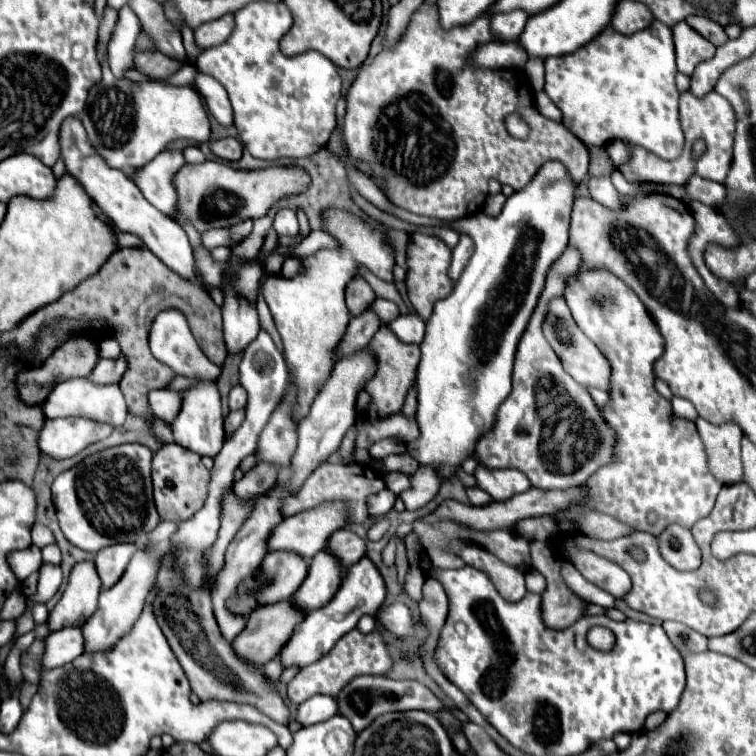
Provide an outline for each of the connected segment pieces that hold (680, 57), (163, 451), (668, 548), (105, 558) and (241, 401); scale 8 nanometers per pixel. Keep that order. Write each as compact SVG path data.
M678 21L672 31L676 45L676 63L680 73L692 75L694 67L700 61L714 57L716 47L706 37L700 37L700 33L696 33L686 21Z
M178 443L162 445L152 457L152 483L154 483L154 503L160 519L174 521L180 525L188 517L192 517L198 509L202 509L208 497L210 471L202 465L200 455L192 453Z
M672 525L660 533L660 553L664 559L680 571L694 571L700 567L700 549L690 533L680 525Z
M110 545L96 553L94 563L104 587L112 587L122 577L132 553L136 553L136 545Z
M242 385L232 387L230 397L228 397L228 405L230 405L230 411L238 411L238 409L246 407L246 389Z

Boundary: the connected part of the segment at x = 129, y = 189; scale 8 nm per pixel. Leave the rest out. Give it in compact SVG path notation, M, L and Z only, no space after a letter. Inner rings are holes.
M68 117L68 121L62 123L60 147L62 147L62 159L66 163L68 173L74 175L80 181L80 185L86 189L86 193L106 211L106 215L116 223L118 231L128 231L128 233L138 235L144 241L144 245L174 273L178 273L184 279L196 281L194 255L192 255L192 247L184 229L176 225L176 221L172 221L168 215L160 213L154 205L150 205L146 197L140 193L140 189L128 179L126 173L108 167L104 159L100 159L96 149L90 145L78 117Z

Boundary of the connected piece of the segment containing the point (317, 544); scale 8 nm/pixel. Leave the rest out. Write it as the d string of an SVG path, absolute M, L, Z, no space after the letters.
M322 503L318 505L316 509L308 509L308 511L302 511L302 513L296 513L292 517L286 517L282 519L270 533L268 541L266 541L266 547L268 551L272 549L288 549L292 553L300 553L300 557L304 557L304 561L312 561L312 557L324 549L328 537L336 531L336 529L342 529L346 525L346 511L344 511L344 505L342 503Z

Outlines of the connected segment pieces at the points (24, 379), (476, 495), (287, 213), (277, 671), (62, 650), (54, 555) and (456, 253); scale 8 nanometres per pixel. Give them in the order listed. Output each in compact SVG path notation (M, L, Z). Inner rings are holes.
M74 337L70 341L66 341L62 347L58 347L48 359L46 359L46 365L40 365L40 367L28 367L28 369L22 369L18 375L16 375L16 389L18 389L18 395L20 395L20 401L24 401L26 405L42 405L44 401L44 391L46 391L46 397L48 393L60 383L60 381L66 381L66 379L72 379L72 377L88 377L92 367L96 365L98 361L98 343L92 341L90 337Z
M466 487L466 493L468 493L468 499L472 505L484 505L484 503L492 501L492 497L486 491L482 491L480 487Z
M278 209L274 217L274 229L278 235L296 235L298 233L298 219L292 209Z
M278 656L268 662L263 668L263 672L265 672L265 677L271 681L276 682L279 680L280 675L283 672L283 667L280 664Z
M62 629L58 633L50 633L44 639L44 653L40 657L40 665L44 671L66 665L74 661L82 653L82 637L80 629Z
M56 543L46 545L46 547L42 549L42 559L44 559L46 563L60 563L60 549L58 549L58 545L56 545Z
M460 233L460 241L458 241L456 249L452 251L452 265L450 265L450 277L454 281L462 275L470 257L472 257L472 239L466 233Z

